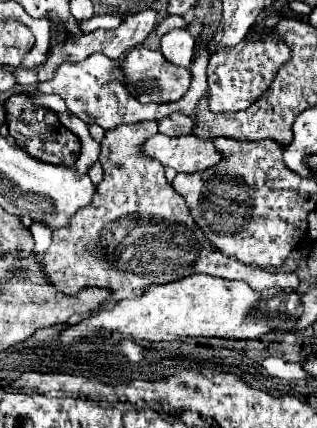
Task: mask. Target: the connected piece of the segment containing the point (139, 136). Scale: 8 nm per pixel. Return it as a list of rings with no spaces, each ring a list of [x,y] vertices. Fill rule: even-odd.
[[[155,121],[117,125],[107,131],[101,141],[99,157],[105,177],[97,185],[93,201],[79,209],[65,227],[55,229],[53,243],[45,251],[43,271],[49,283],[69,297],[85,287],[103,287],[111,291],[115,301],[121,299],[121,285],[127,279],[141,279],[151,285],[171,283],[193,273],[239,279],[255,291],[271,287],[299,289],[299,277],[295,273],[271,273],[253,265],[243,265],[235,257],[219,253],[211,241],[203,237],[203,231],[191,219],[183,197],[175,193],[165,179],[163,165],[141,151],[143,143],[155,133]],[[111,253],[117,253],[117,257],[111,257]]]

